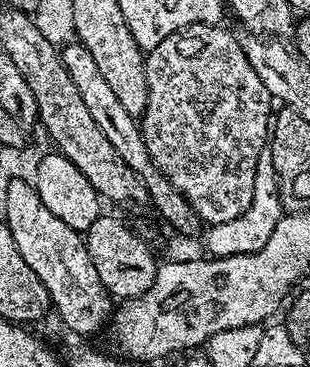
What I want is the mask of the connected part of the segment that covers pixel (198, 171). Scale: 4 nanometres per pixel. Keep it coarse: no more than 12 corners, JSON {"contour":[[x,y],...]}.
{"contour":[[225,25],[146,54],[152,160],[210,226],[252,204],[272,99]]}

